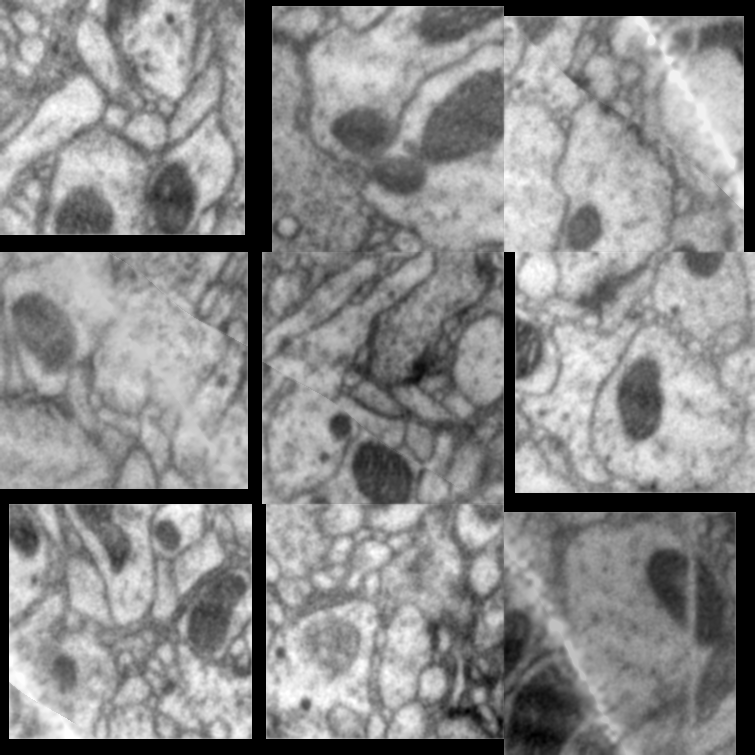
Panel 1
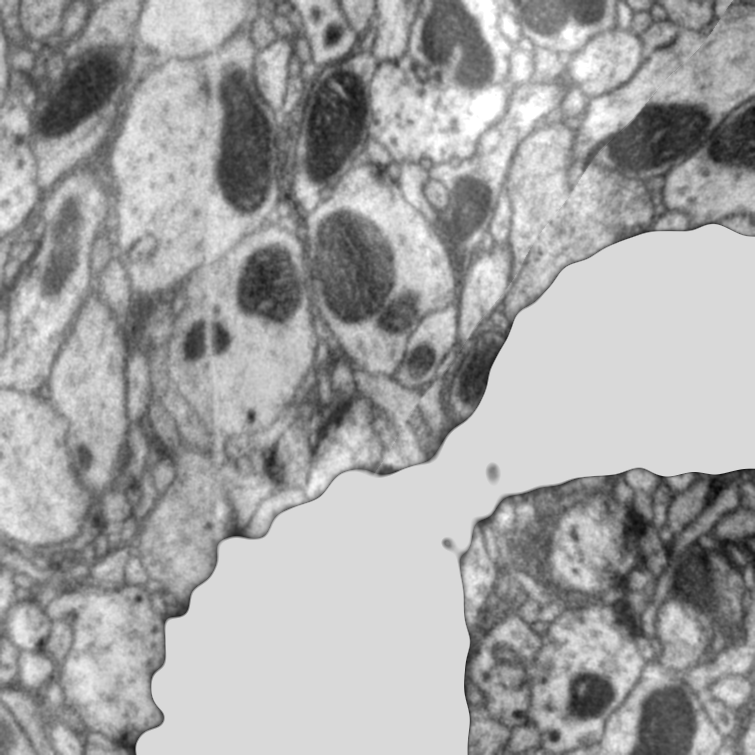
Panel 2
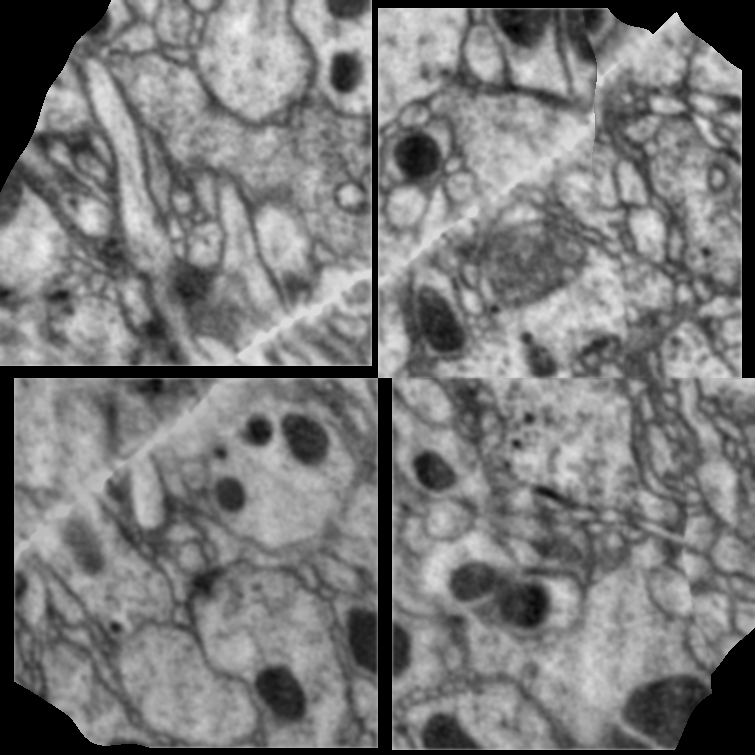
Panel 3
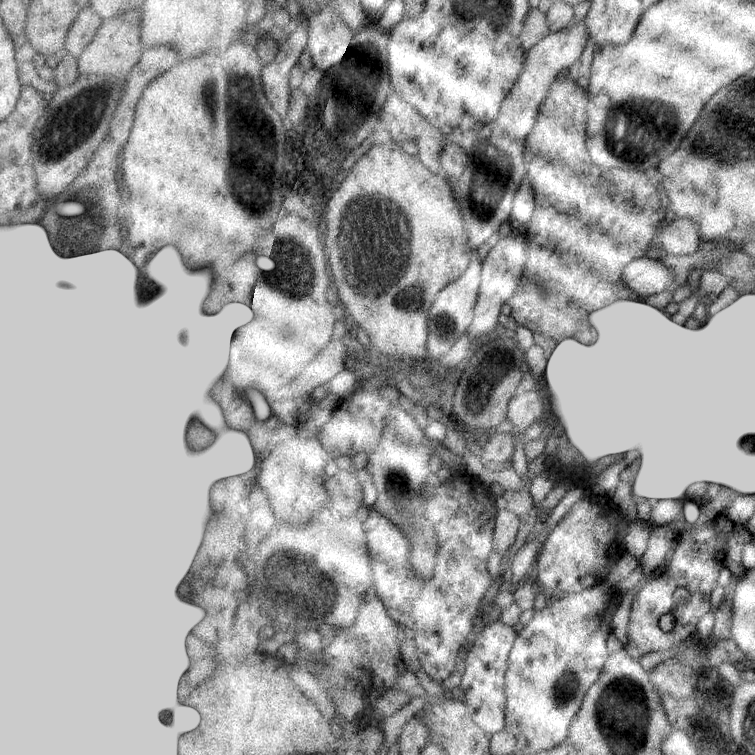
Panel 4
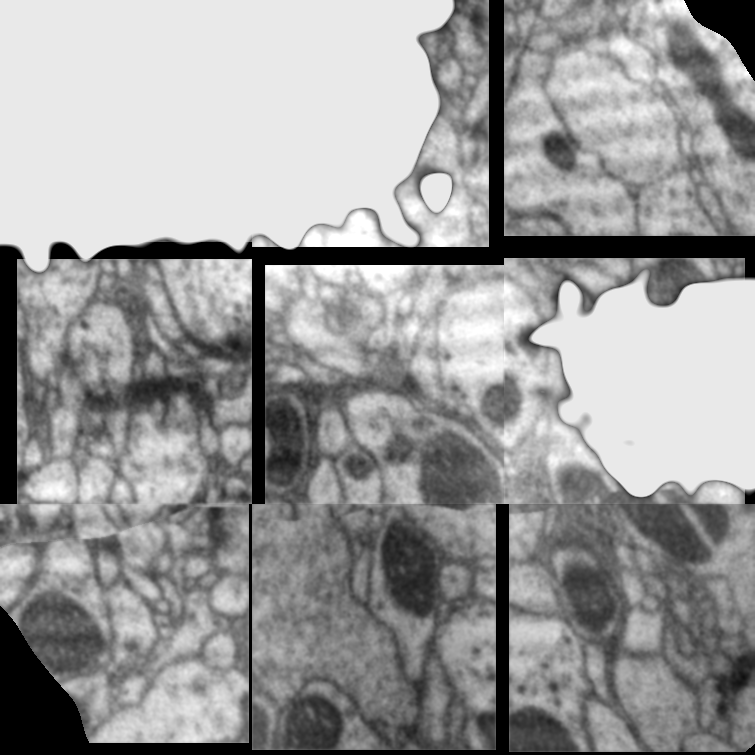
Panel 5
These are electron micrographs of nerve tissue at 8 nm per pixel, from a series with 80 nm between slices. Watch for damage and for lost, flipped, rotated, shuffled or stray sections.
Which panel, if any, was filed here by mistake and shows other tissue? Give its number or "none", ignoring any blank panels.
none

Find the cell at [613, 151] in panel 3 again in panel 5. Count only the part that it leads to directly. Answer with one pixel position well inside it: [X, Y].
[140, 541]

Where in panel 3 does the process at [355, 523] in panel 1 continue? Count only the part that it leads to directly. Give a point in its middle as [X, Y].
[406, 203]

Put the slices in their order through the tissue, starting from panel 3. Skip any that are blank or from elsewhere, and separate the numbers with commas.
3, 1, 5, 4, 2

